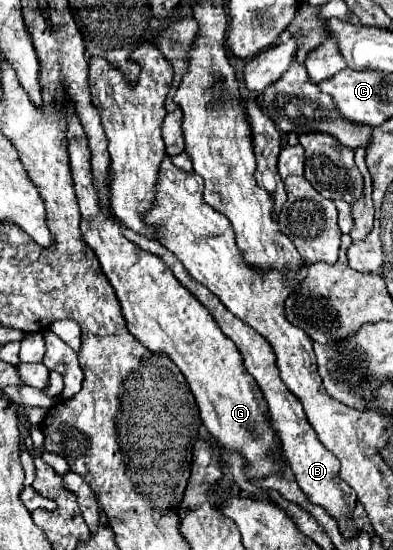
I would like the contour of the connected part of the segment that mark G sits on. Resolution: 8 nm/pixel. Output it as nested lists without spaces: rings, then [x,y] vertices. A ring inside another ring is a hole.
[[[71,99],[65,105],[65,113],[69,165],[81,209],[81,233],[85,243],[95,251],[103,273],[117,293],[129,331],[149,351],[169,357],[181,369],[195,395],[199,415],[207,431],[225,449],[237,449],[247,459],[247,479],[275,473],[279,467],[269,457],[269,451],[279,451],[279,443],[267,419],[263,395],[257,389],[253,377],[249,377],[249,373],[245,371],[241,353],[237,353],[233,341],[229,341],[221,333],[221,329],[217,329],[211,313],[173,277],[167,265],[153,253],[147,253],[141,247],[137,249],[137,245],[123,235],[121,221],[111,211],[105,213],[101,209],[99,193],[93,185],[87,135]]]

